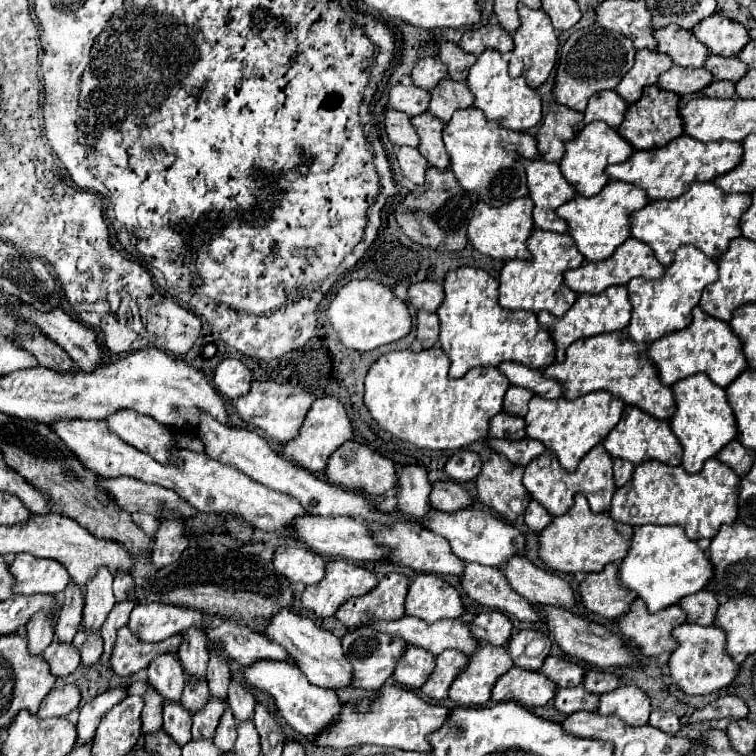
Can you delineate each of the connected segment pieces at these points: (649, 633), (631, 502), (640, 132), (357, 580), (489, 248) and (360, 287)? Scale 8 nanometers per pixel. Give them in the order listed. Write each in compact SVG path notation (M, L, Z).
M636 599L630 611L620 617L620 631L640 647L642 655L650 657L664 651L674 651L678 647L672 631L682 623L686 623L686 611L680 605L650 613L646 609L646 603L642 599Z
M710 459L706 461L704 469L700 473L686 473L682 467L670 467L664 465L660 461L644 461L634 469L634 479L626 485L616 489L614 499L612 499L612 507L610 507L610 515L612 519L620 521L620 523L628 523L632 527L638 525L682 525L686 529L688 539L712 539L720 525L732 525L738 517L738 485L740 485L740 477L724 463L720 463L718 459Z
M656 85L646 87L642 99L628 107L626 119L618 127L618 133L622 137L626 137L626 141L632 143L634 149L658 149L658 147L664 147L672 139L676 139L676 137L680 137L684 133L678 103L680 103L680 97L676 93L664 91L664 89L656 87Z
M330 561L326 577L304 589L302 607L314 611L318 617L334 617L340 605L352 597L362 597L378 585L378 577L352 561Z
M522 197L502 207L488 207L483 201L478 201L474 217L468 225L468 241L480 253L494 257L494 259L532 259L526 241L532 235L532 199Z
M364 279L344 285L326 311L332 327L336 329L344 347L354 351L372 351L386 343L406 337L412 329L412 315L402 299L398 299L390 287Z

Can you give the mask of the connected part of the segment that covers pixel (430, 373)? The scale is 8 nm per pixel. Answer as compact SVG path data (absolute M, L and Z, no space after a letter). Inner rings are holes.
M438 345L420 353L390 351L382 355L366 375L364 403L370 409L370 415L388 433L422 449L462 449L478 439L488 437L490 419L502 411L504 393L510 387L508 379L498 371L498 367L474 367L474 371L468 371L464 377L450 379L448 367L450 359Z

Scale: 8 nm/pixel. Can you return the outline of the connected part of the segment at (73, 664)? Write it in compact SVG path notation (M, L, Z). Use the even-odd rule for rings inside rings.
M54 639L42 653L50 661L50 669L56 677L68 677L80 665L80 651L72 643L62 643Z

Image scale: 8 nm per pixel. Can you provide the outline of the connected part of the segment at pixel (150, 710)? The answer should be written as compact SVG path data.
M150 685L144 691L142 701L144 701L144 709L142 709L142 731L144 733L158 731L162 727L162 705L164 705L164 701L160 699L160 695Z

